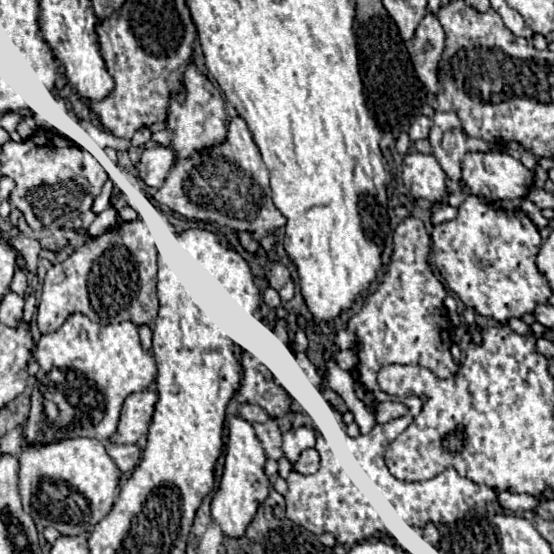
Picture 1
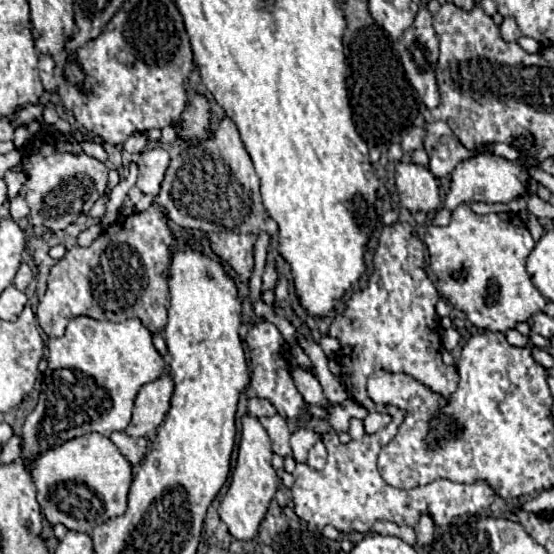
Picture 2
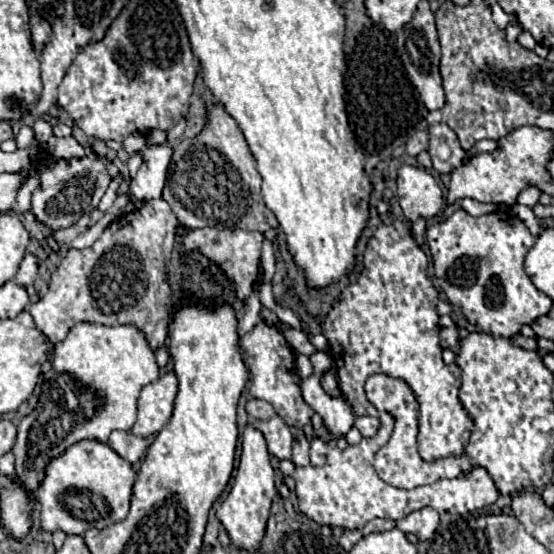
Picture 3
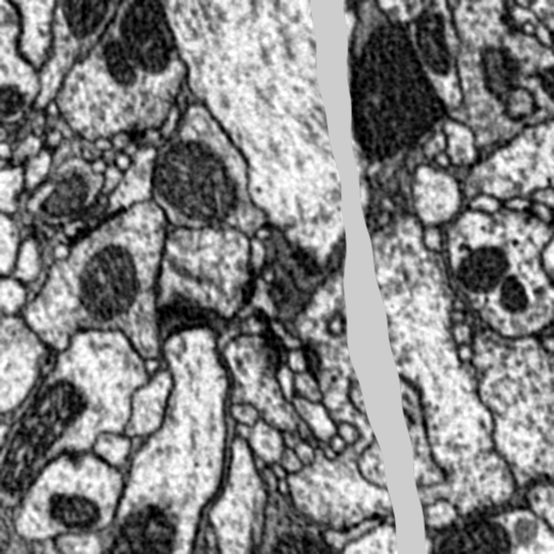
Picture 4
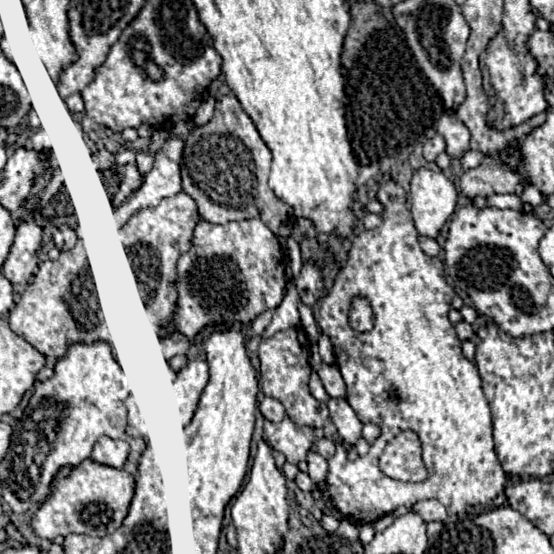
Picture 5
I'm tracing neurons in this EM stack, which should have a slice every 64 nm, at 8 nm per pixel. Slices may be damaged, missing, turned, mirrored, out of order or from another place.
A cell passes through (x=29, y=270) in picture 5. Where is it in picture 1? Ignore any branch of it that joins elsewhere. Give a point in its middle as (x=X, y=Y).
(x=19, y=284)

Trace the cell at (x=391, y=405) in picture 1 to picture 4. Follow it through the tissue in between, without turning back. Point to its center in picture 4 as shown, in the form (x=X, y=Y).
(x=348, y=433)

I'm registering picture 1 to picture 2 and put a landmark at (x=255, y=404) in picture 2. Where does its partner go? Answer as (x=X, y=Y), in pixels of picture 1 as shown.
(x=245, y=412)

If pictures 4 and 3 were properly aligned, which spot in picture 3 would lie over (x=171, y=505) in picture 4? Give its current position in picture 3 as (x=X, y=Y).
(x=184, y=503)

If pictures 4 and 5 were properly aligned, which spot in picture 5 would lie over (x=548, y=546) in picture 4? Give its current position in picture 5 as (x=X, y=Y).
(x=534, y=548)

